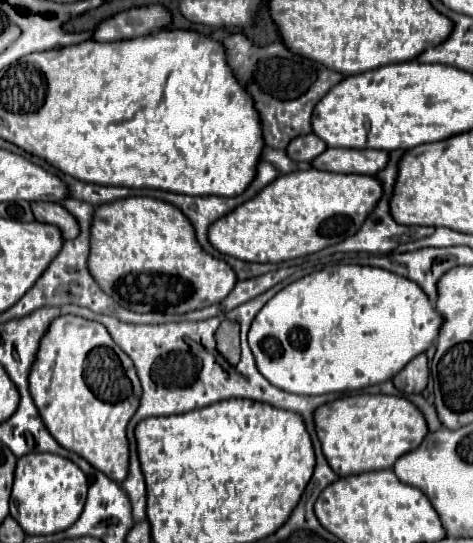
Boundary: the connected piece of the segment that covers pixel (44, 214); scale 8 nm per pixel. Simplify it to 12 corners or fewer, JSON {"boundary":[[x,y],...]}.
{"boundary":[[31,202],[37,222],[59,226],[77,238],[77,220],[61,204]]}

